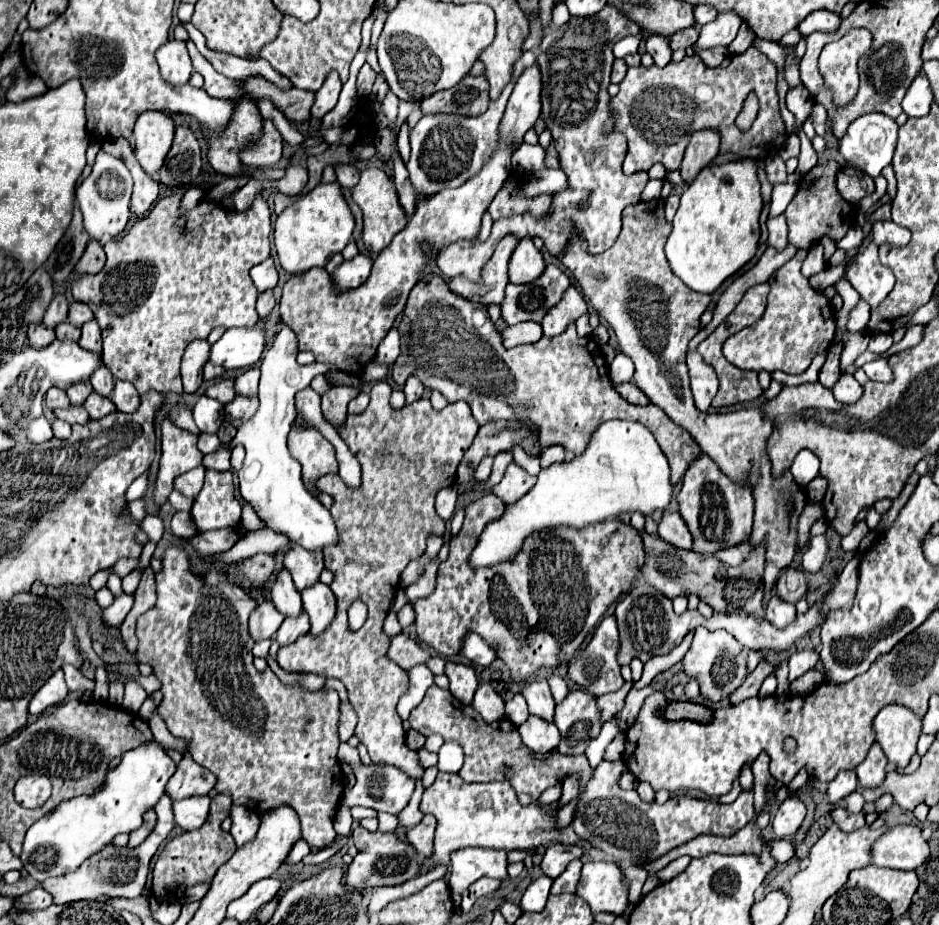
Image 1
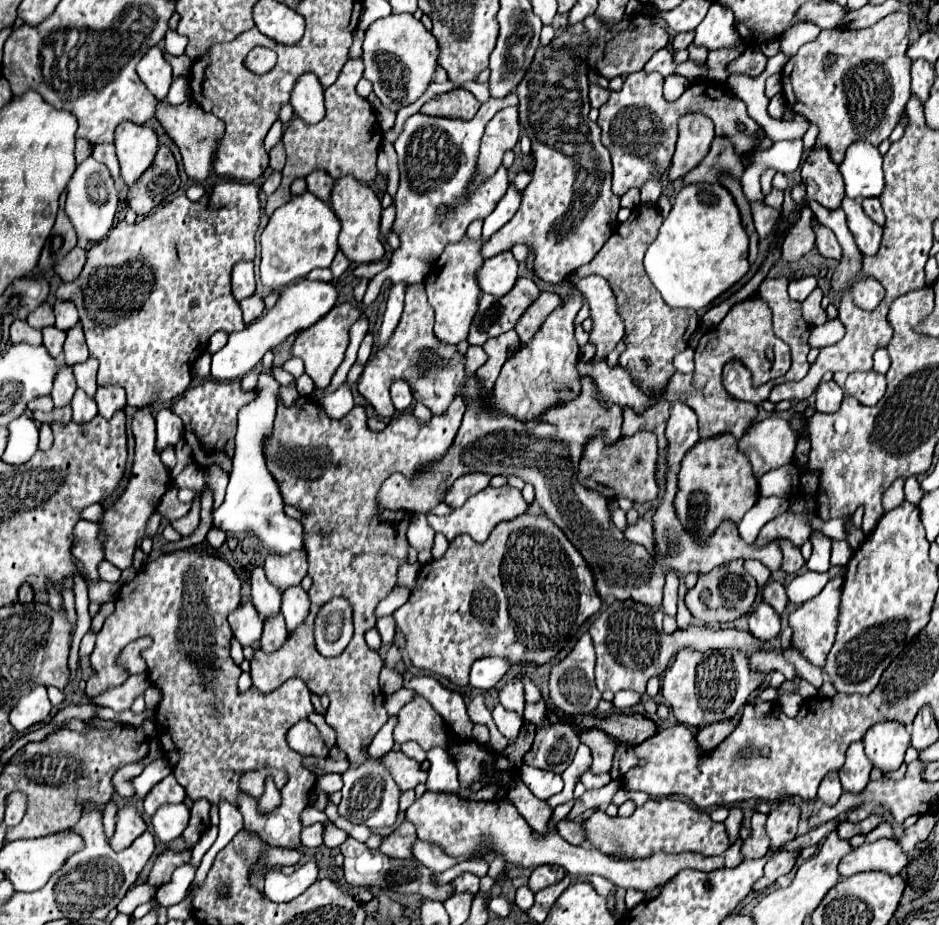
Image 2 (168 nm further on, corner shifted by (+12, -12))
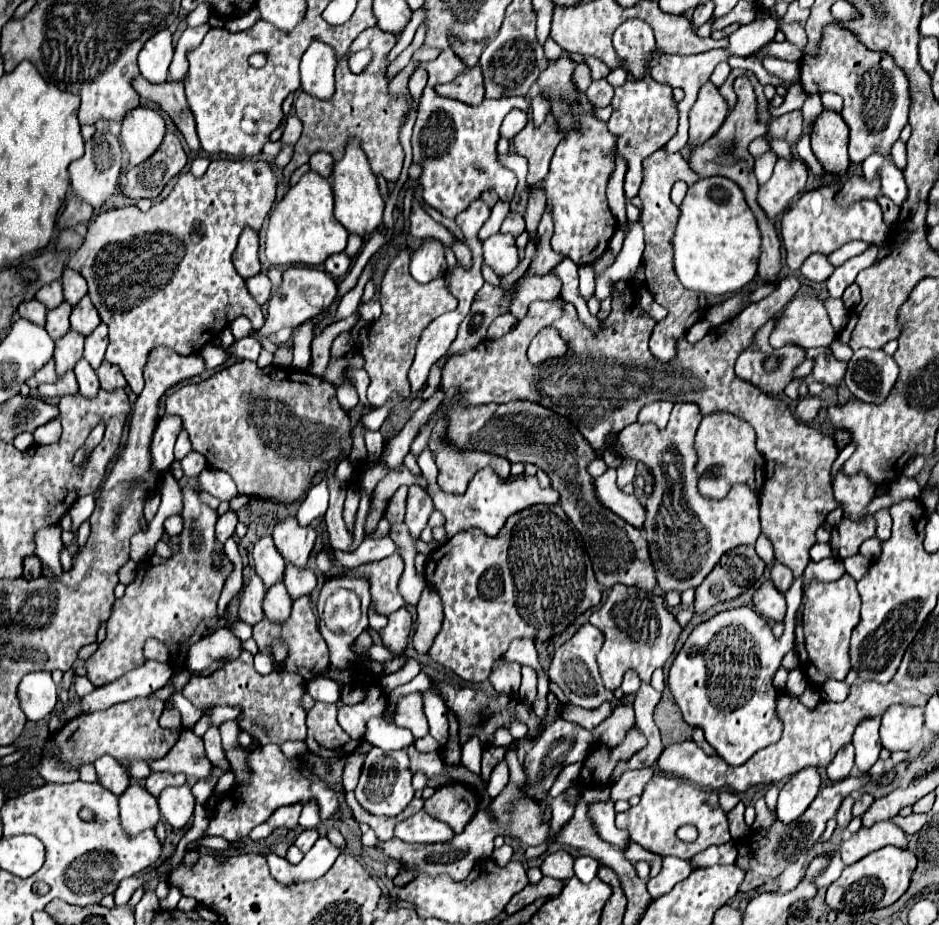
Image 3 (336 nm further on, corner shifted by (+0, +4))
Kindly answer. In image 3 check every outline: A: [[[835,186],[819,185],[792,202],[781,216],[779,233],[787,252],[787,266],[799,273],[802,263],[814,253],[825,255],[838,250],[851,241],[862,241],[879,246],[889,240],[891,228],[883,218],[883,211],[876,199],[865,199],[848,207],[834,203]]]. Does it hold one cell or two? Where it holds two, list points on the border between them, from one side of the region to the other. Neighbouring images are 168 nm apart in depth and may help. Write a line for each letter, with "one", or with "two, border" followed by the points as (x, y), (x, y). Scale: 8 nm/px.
A: one

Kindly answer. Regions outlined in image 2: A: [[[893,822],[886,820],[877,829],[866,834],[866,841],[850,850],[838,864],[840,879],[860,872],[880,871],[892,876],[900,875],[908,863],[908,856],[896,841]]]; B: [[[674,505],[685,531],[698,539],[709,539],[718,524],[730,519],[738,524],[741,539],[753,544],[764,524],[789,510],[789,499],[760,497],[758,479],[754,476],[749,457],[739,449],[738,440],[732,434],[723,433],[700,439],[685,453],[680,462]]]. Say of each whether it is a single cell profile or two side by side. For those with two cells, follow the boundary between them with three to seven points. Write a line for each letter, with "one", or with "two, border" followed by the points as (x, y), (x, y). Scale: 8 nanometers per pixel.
A: two, border (895, 839), (883, 837), (874, 841), (866, 841)
B: two, border (760, 497), (742, 516), (738, 525)

